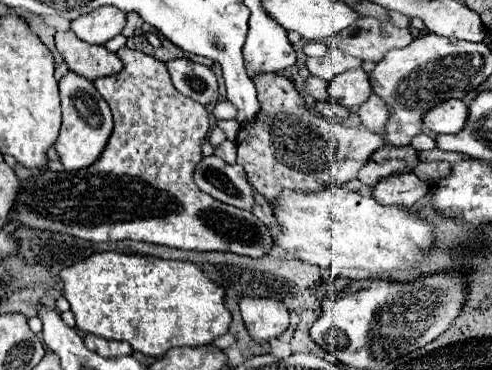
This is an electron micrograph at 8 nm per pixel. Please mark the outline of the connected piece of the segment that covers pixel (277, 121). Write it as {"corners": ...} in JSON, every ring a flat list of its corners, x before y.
{"corners":[[263,74,255,76,257,86,257,98,261,102,261,112,257,120,251,126,243,126,237,136,237,164,241,164,247,172,249,182,255,186,255,190,267,200,267,204,273,208,273,200,281,196,283,190,297,190,297,192,319,192,327,186,341,186,345,182,351,182,357,178,357,172,363,168,363,162,369,160,369,156,385,146,385,132,371,132,367,128,345,128,335,122,327,122,321,116,311,114,297,94,291,80,287,80,281,74]]}

